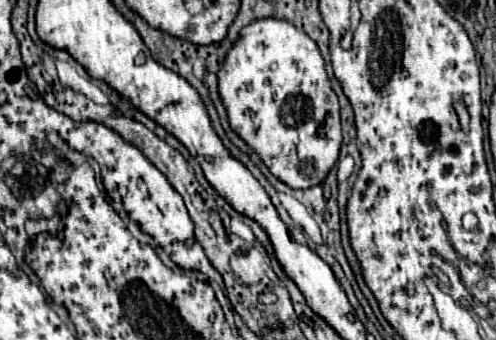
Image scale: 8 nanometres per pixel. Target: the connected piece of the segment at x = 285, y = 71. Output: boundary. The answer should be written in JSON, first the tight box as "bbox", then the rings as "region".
{"bbox":[218,19,342,189],"region":[[[258,19],[242,29],[240,39],[228,51],[218,73],[218,91],[228,111],[230,127],[260,155],[274,177],[292,189],[320,185],[340,155],[342,131],[338,97],[324,69],[324,59],[316,41],[292,23],[282,19]]]}

